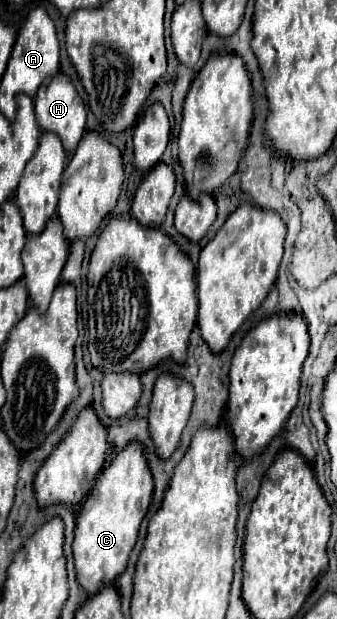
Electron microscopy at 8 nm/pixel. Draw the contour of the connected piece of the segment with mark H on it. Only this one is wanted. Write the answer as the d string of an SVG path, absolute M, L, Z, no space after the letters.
M59 70L59 74L55 74L55 78L51 78L51 82L47 82L47 86L43 86L43 90L39 90L39 94L35 96L35 116L37 116L37 122L41 126L41 130L49 130L49 132L55 132L65 150L67 152L73 152L79 144L79 140L83 138L85 134L85 120L87 120L87 110L85 110L85 104L81 100L81 96L77 94L71 78L67 74L63 74Z

